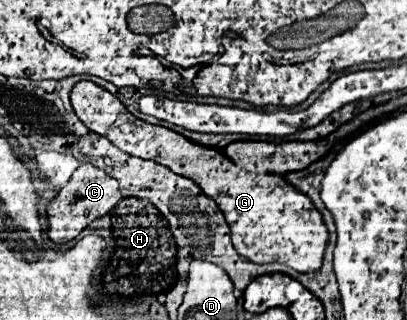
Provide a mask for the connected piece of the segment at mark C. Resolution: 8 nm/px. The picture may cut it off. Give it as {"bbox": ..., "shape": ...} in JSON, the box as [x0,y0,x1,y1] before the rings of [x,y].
{"bbox":[48,163,122,243],"shape":[[[82,163],[74,171],[72,179],[58,191],[58,195],[48,205],[48,221],[50,221],[48,237],[54,243],[72,241],[94,219],[104,217],[106,213],[110,213],[118,205],[120,199],[122,199],[122,195],[120,195],[120,189],[118,189],[116,179],[112,179],[106,171],[102,171],[98,167],[92,167],[92,163],[90,165],[88,163]]]}

